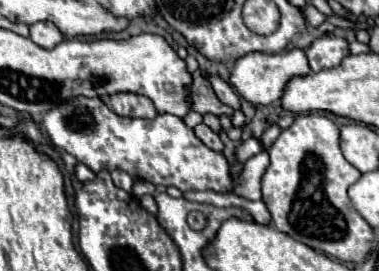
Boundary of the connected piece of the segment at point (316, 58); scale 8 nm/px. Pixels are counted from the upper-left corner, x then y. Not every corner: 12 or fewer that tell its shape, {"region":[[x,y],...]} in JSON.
{"region":[[335,34],[311,42],[305,54],[313,72],[335,68],[349,42]]}

